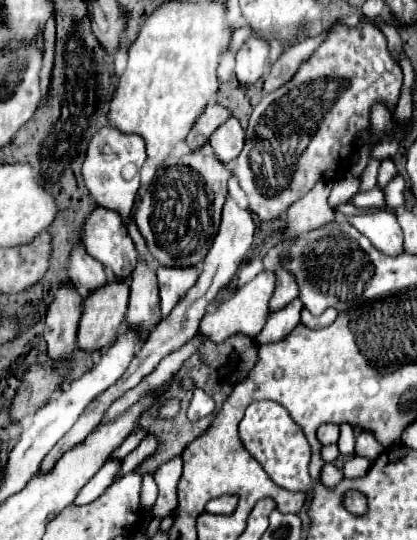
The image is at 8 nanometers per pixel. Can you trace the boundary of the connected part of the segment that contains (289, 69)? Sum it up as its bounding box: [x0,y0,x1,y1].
[263,33,325,93]

